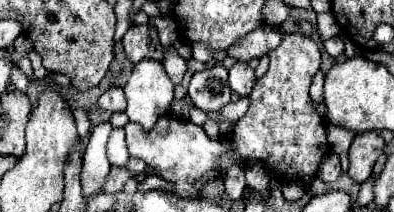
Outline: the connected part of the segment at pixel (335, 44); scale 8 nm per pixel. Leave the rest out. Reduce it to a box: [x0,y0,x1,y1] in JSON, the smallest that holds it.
[325,36,345,58]

